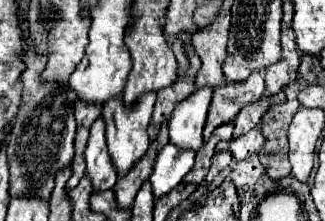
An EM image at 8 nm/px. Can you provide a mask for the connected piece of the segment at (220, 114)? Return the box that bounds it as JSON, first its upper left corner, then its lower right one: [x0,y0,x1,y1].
[204,71,264,141]

